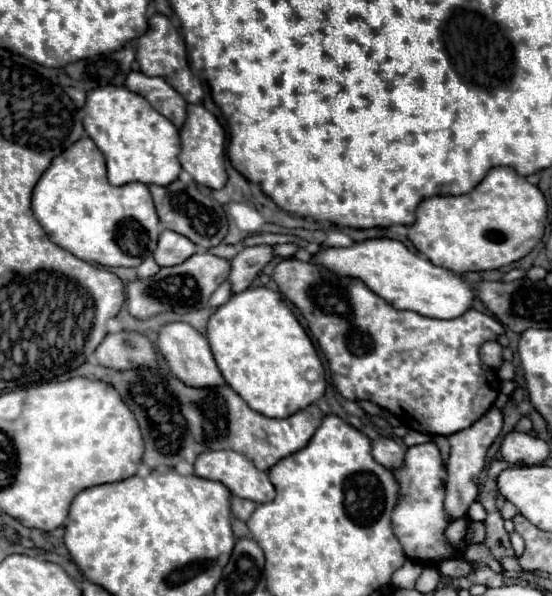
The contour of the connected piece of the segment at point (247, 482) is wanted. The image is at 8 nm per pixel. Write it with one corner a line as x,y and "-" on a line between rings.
208,450
194,462
194,474
222,482
234,496
256,504
272,502
276,492
266,472
260,472
246,456
234,450

